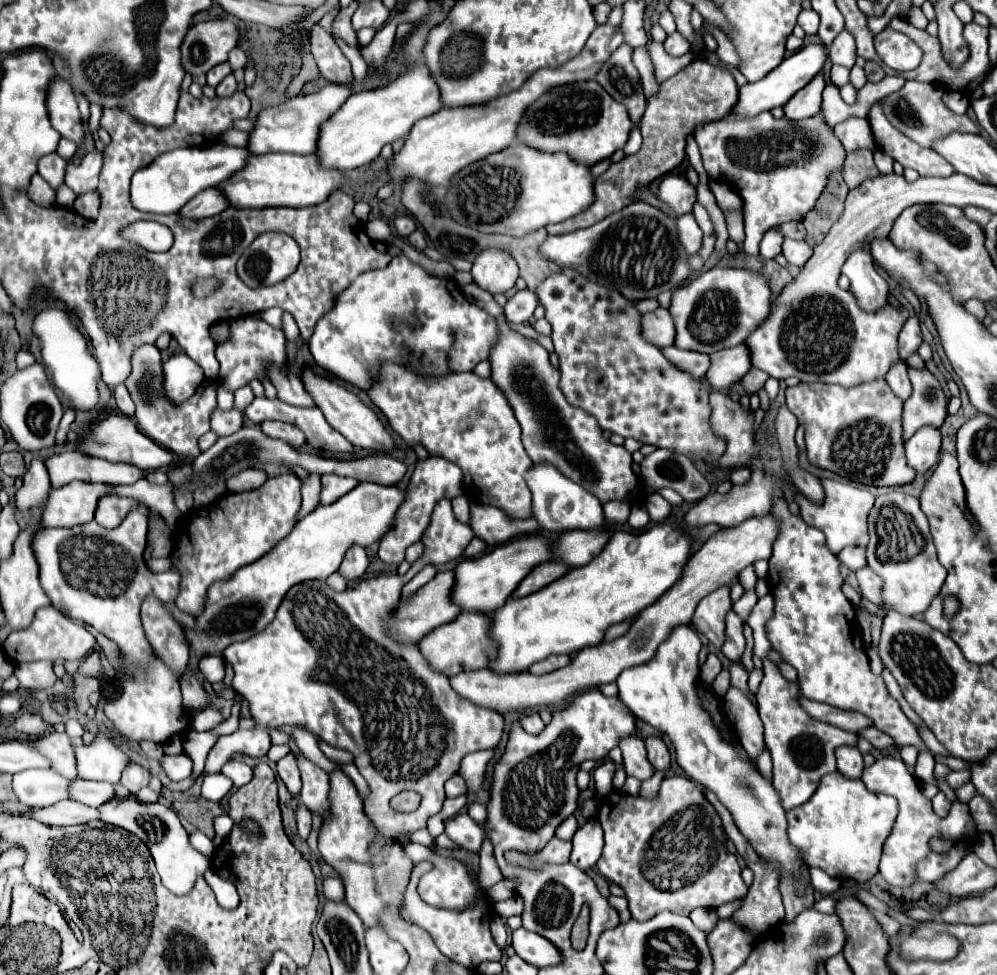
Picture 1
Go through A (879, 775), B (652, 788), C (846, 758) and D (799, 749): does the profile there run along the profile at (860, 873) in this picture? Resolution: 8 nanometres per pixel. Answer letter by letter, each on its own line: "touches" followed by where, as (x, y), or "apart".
A: touches (894, 820)
B: apart
C: touches (846, 776)
D: touches (813, 793)

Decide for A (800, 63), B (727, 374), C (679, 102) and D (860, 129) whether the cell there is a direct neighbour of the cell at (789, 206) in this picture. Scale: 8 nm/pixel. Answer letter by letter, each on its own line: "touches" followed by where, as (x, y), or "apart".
A: touches (750, 116)
B: apart
C: touches (711, 121)
D: touches (838, 140)

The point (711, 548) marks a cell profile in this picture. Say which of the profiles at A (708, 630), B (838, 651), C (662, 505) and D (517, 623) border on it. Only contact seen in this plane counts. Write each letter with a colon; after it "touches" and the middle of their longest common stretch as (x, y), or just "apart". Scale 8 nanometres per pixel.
A: touches (703, 597)
B: touches (777, 535)
C: apart
D: touches (669, 589)

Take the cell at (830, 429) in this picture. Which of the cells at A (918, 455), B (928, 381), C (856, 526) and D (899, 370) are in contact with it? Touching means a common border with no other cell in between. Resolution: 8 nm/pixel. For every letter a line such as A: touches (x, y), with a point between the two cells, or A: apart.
A: touches (906, 460)
B: touches (901, 423)
C: touches (854, 481)
D: touches (892, 391)

